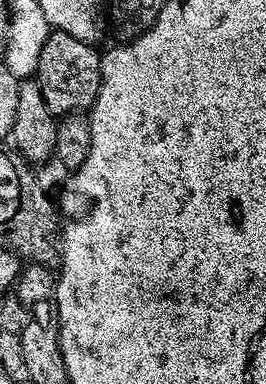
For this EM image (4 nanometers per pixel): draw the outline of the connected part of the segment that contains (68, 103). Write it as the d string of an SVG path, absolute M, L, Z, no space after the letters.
M59 31L49 32L42 51L34 58L34 79L46 99L46 107L59 119L70 113L91 110L100 90L101 50L95 44L74 39Z

